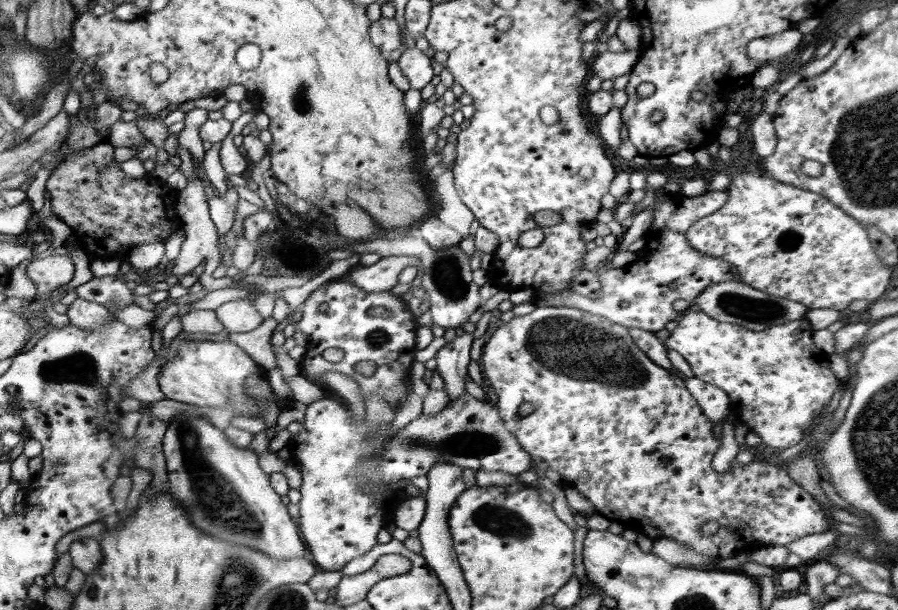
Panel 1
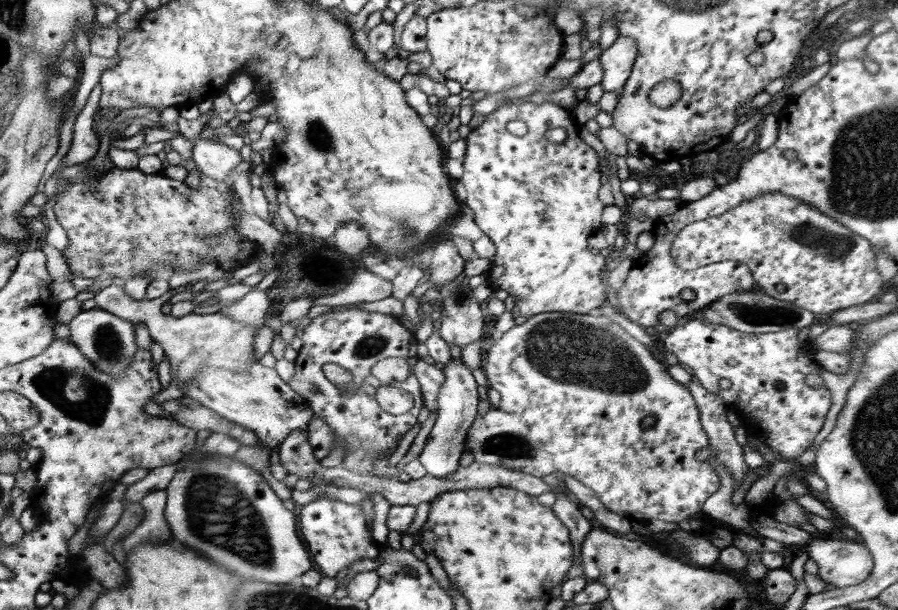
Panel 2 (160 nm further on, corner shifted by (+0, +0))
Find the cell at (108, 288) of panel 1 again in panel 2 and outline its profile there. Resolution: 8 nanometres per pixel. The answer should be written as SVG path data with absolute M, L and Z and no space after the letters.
M115 282L95 293L94 300L98 309L114 314L127 322L136 325L144 323L149 328L151 339L158 342L167 356L172 374L177 378L178 388L183 392L187 390L189 380L196 376L205 364L216 368L227 368L230 372L245 372L249 364L256 361L253 344L259 331L257 328L247 327L241 322L228 318L226 314L216 310L189 311L186 316L174 318L161 312L161 307L168 302L174 294L174 289L169 289L154 300L134 300L122 287L122 283Z

